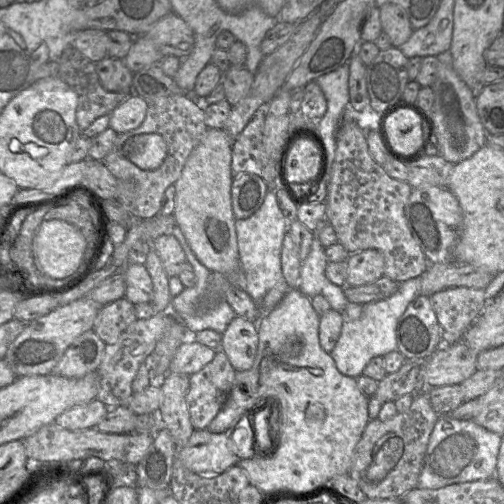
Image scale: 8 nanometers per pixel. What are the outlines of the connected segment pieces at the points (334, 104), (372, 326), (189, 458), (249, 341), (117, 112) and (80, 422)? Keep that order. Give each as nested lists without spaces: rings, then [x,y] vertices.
[[[349,60],[338,69],[315,80],[327,101],[327,110],[316,127],[326,146],[329,167],[333,163],[336,150],[336,135],[349,107],[348,81]]]
[[[421,276],[399,284],[391,297],[362,305],[360,318],[343,321],[337,343],[330,353],[338,371],[347,377],[358,378],[372,358],[384,357],[397,350],[397,324],[407,306],[420,296]]]
[[[264,407],[256,408],[250,417],[247,414],[243,415],[235,425],[222,433],[212,433],[207,429],[194,429],[186,445],[178,451],[178,458],[186,468],[200,476],[219,475],[237,465],[241,459],[252,458],[254,456],[252,452],[254,442],[253,417],[264,409]]]
[[[235,315],[222,334],[221,349],[236,371],[249,370],[258,348],[257,323]]]
[[[131,94],[109,114],[109,128],[117,134],[134,130],[144,121],[147,109],[143,98]]]
[[[94,399],[66,410],[54,422],[68,430],[93,428],[105,417],[108,410],[103,402]]]

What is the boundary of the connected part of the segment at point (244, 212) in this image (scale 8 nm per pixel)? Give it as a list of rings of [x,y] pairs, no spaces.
[[[243,172],[236,176],[231,185],[232,209],[236,219],[246,219],[262,205],[269,191],[265,181],[258,175]]]

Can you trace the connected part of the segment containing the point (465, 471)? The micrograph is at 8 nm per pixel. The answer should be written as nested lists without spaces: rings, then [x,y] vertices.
[[[439,416],[430,435],[417,487],[439,489],[453,484],[495,478],[501,437],[473,420]]]

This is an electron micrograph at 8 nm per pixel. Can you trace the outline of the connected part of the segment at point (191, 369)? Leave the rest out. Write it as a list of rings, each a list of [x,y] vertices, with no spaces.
[[[193,338],[183,342],[172,358],[169,371],[192,375],[200,371],[215,357],[216,350],[201,344]]]

